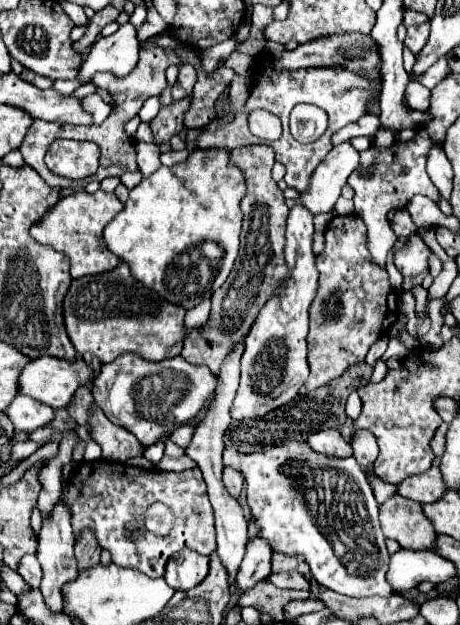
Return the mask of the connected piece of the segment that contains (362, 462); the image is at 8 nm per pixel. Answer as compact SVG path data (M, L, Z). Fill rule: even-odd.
M359 430L353 438L353 458L361 466L361 470L369 476L371 466L377 458L377 440L367 430Z

